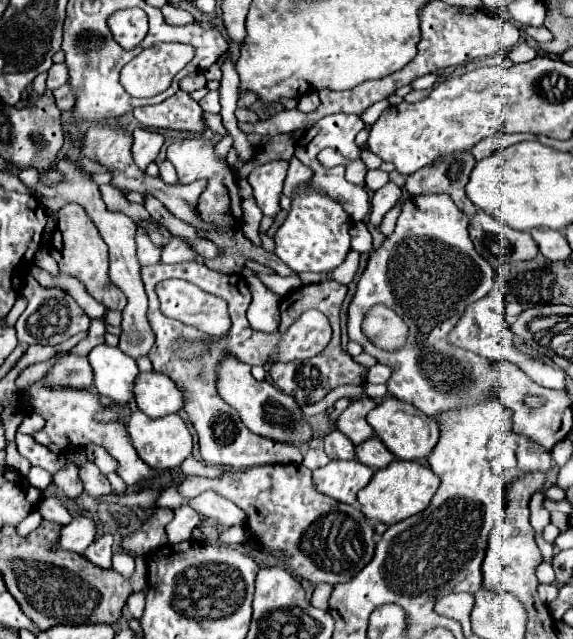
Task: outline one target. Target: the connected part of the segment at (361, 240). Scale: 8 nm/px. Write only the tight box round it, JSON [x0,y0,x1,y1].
[350,222,372,252]

